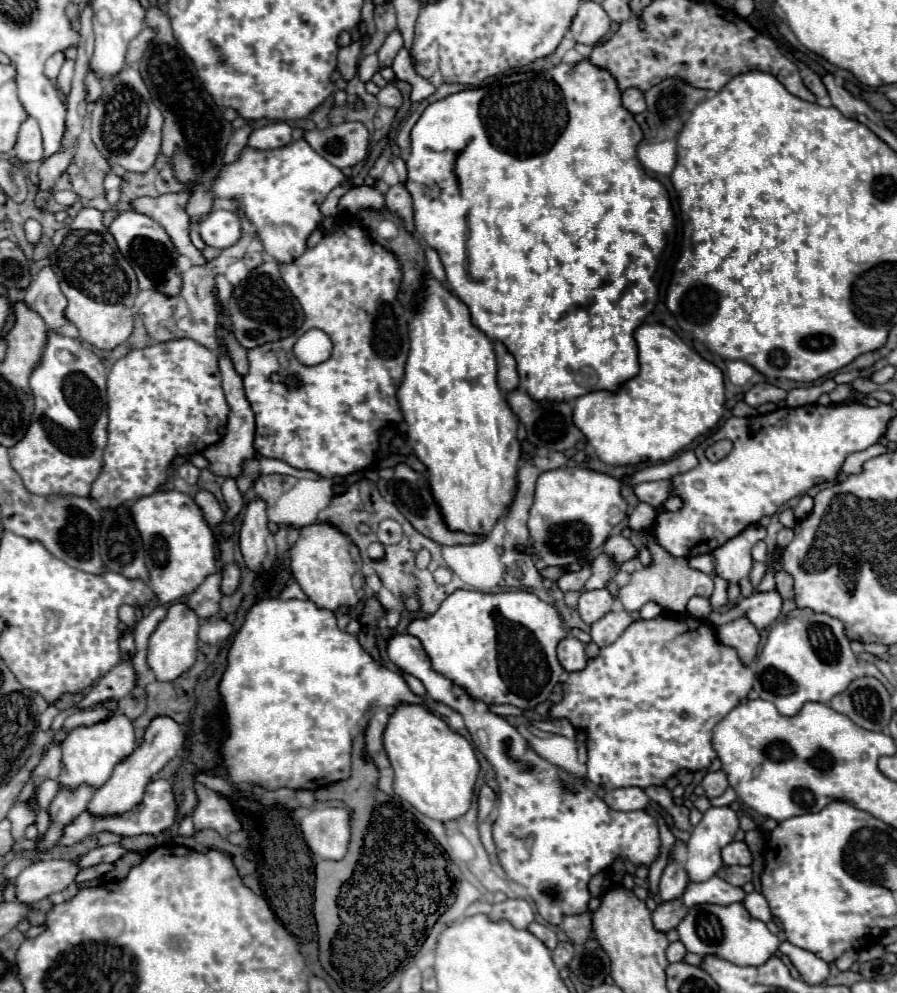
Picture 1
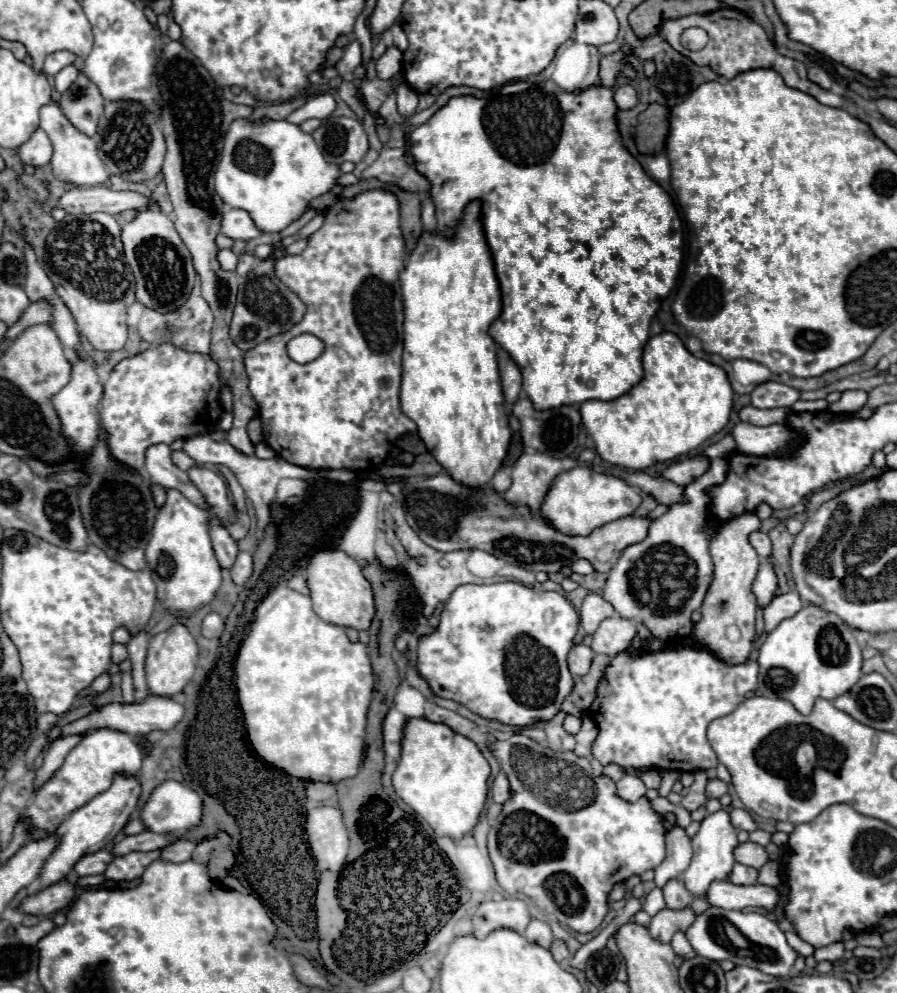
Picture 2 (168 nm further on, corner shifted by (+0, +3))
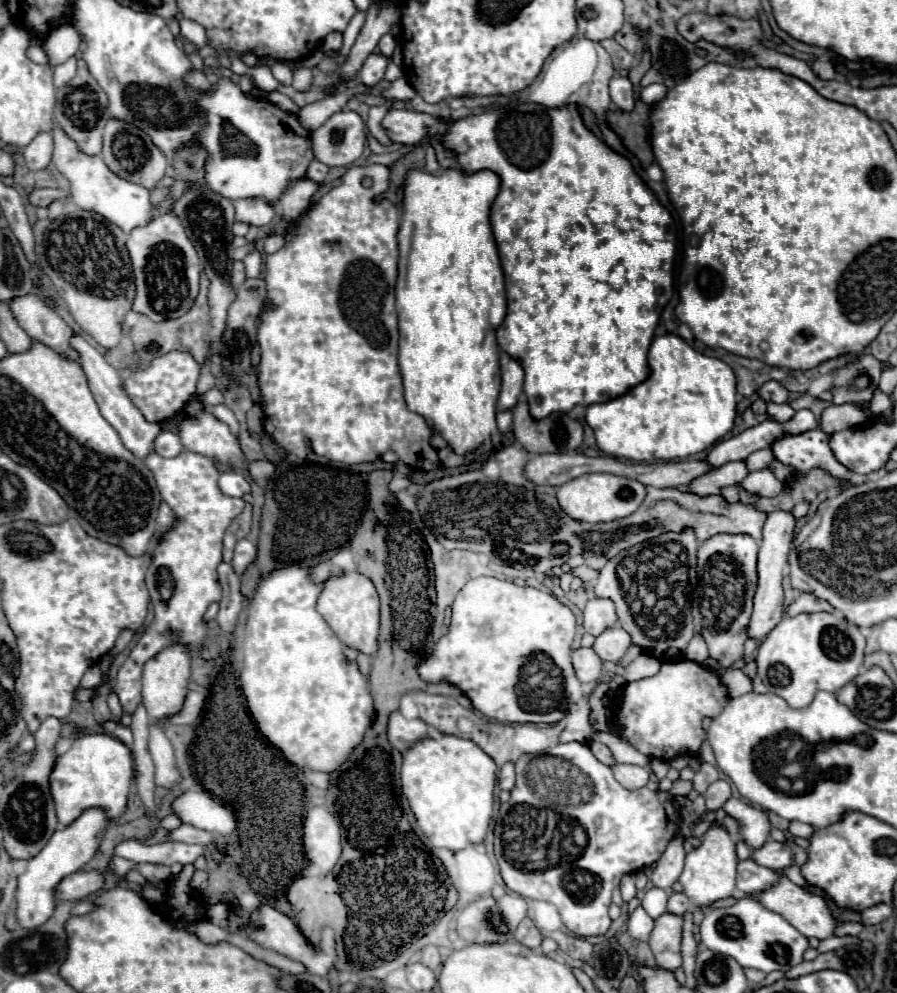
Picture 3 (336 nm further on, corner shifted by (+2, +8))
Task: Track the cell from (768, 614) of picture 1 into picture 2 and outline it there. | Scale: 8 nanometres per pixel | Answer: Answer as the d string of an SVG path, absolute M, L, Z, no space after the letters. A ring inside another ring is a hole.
M796 591L784 593L784 595L776 595L766 607L764 607L764 623L766 623L766 631L770 633L782 619L788 619L792 615L796 615L806 603L798 597Z

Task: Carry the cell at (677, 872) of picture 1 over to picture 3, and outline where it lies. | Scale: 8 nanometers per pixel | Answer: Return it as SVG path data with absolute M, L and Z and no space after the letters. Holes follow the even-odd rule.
M670 892L670 900L668 900L668 912L670 912L670 914L682 916L688 908L690 908L690 900L686 900L686 896L684 896L682 892L680 892L680 894Z

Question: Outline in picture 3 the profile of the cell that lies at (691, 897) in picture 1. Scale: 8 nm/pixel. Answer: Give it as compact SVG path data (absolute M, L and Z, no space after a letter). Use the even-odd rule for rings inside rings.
M782 876L782 880L774 888L770 888L770 892L762 892L762 896L756 896L756 898L762 906L770 908L772 912L778 912L778 914L786 916L786 920L790 920L790 924L794 924L794 928L798 928L808 938L810 936L816 936L820 940L828 938L828 936L834 934L834 930L838 926L838 920L832 916L832 910L830 910L824 896L808 892L808 890L796 886L786 876Z

